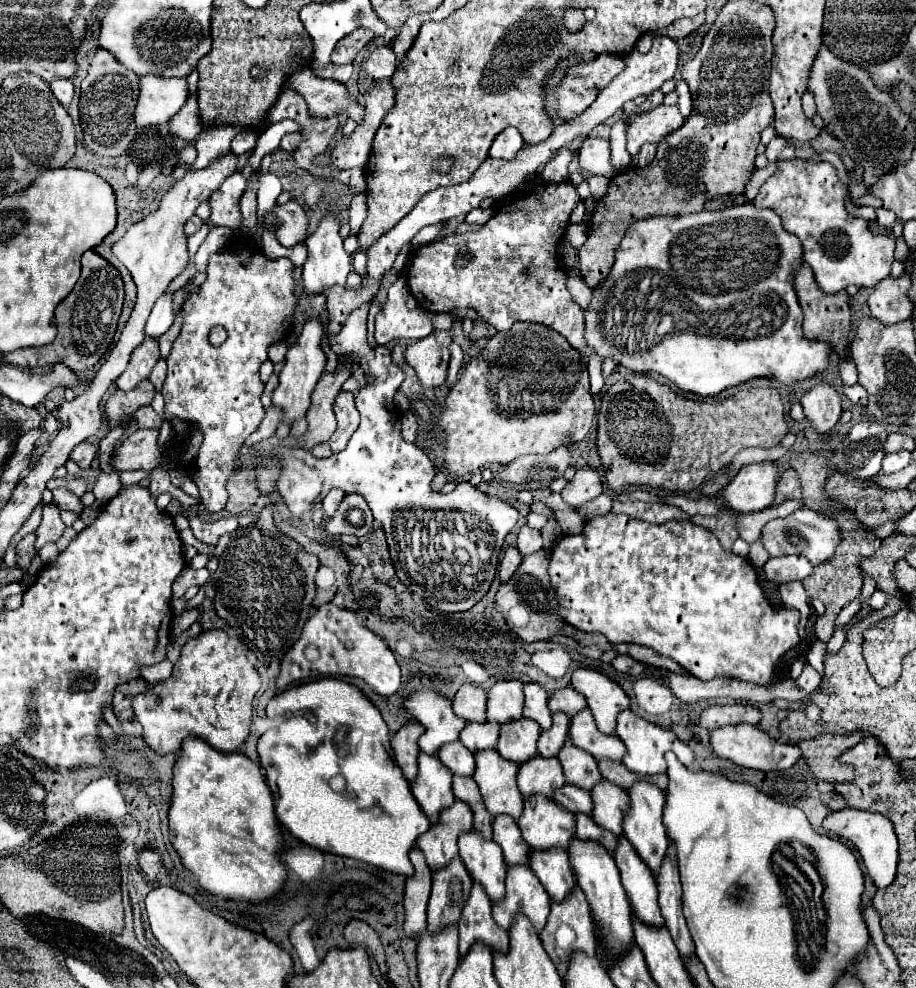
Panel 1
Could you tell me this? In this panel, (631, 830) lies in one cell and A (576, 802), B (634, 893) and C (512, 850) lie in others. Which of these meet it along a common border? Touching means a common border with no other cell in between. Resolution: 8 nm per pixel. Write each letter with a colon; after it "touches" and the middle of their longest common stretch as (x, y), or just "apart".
A: apart
B: touches (638, 856)
C: apart

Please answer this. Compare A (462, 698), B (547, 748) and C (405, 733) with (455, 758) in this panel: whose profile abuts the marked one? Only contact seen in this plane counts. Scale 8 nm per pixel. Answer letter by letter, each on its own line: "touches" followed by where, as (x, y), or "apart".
A: apart
B: apart
C: apart

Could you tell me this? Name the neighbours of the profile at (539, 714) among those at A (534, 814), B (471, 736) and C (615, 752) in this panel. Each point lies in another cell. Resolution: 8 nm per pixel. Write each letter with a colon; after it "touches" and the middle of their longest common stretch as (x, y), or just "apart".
A: apart
B: apart
C: apart

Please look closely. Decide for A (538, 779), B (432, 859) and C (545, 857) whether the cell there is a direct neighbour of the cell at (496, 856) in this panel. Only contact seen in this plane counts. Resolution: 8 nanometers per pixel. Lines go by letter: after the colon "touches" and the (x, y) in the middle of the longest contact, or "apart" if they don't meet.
A: apart
B: touches (458, 838)
C: apart

